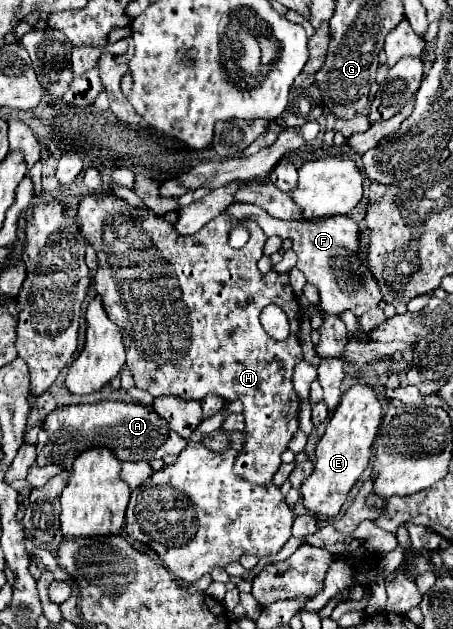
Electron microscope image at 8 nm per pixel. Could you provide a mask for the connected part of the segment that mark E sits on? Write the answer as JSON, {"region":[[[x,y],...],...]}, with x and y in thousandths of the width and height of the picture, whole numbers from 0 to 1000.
{"region":[[[773,614],[733,658],[711,700],[698,709],[693,750],[671,763],[662,785],[671,804],[702,820],[746,820],[773,776],[808,747],[821,725],[821,703],[843,668],[843,642],[821,614]]]}

